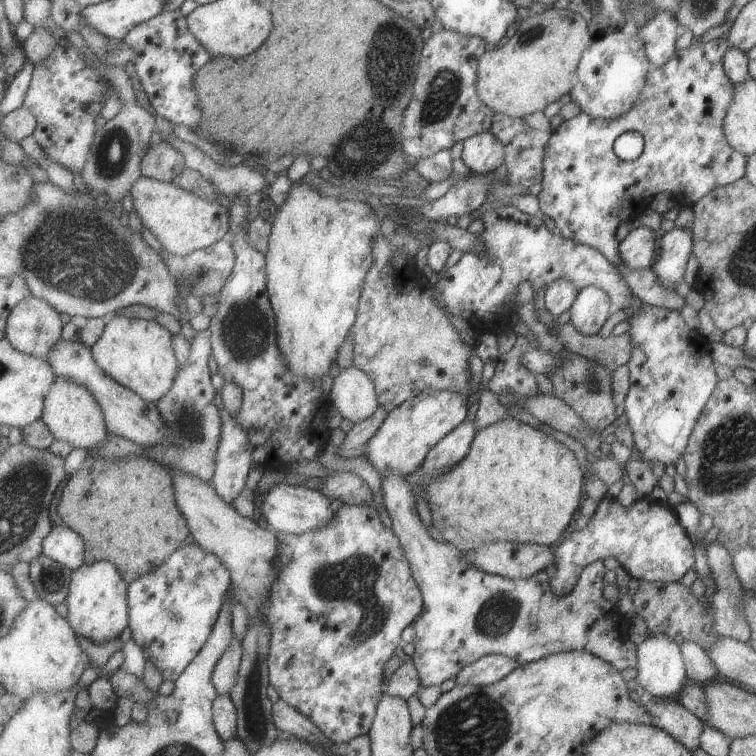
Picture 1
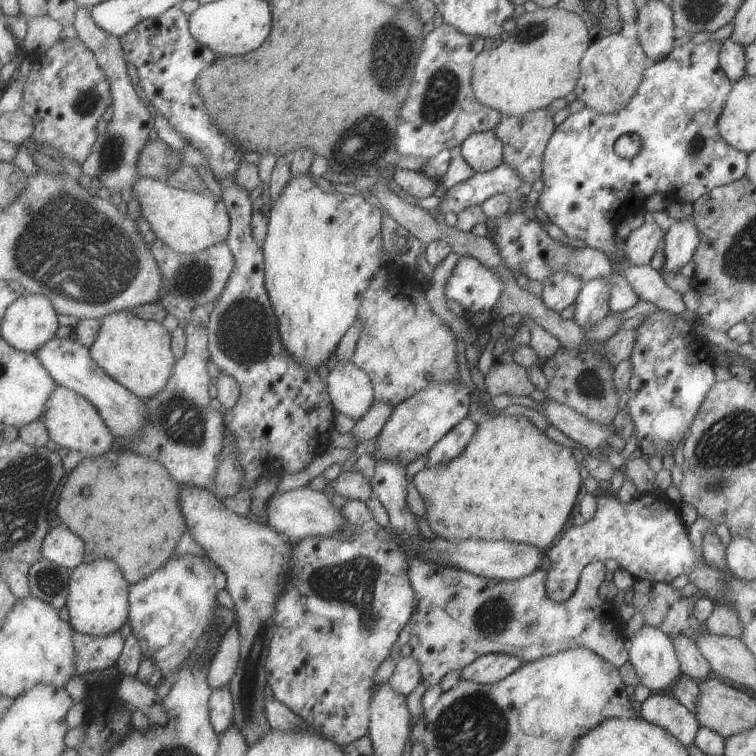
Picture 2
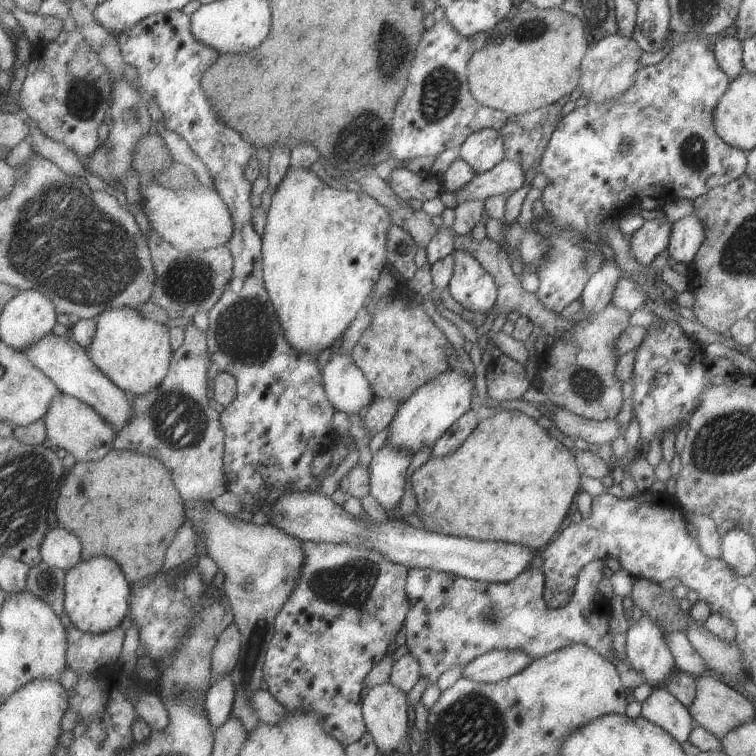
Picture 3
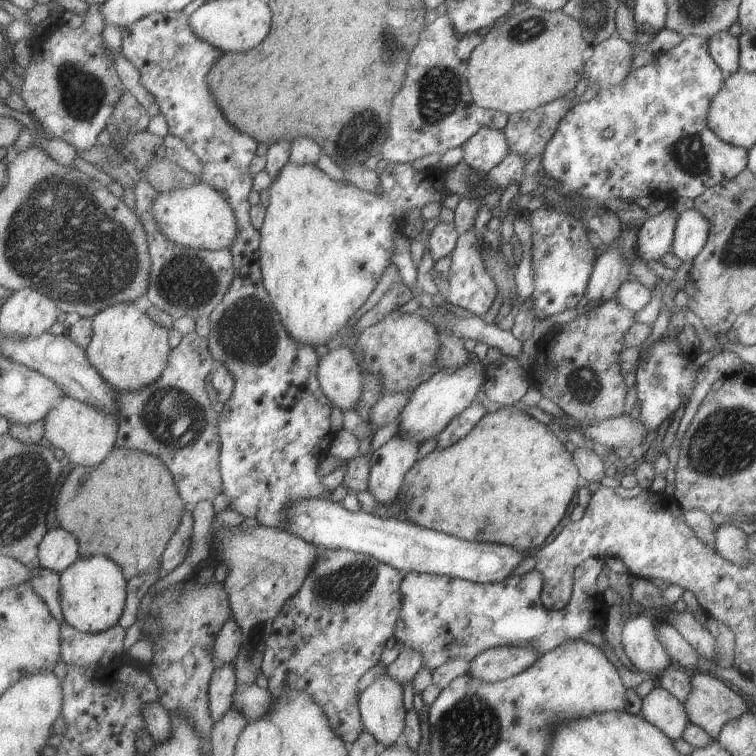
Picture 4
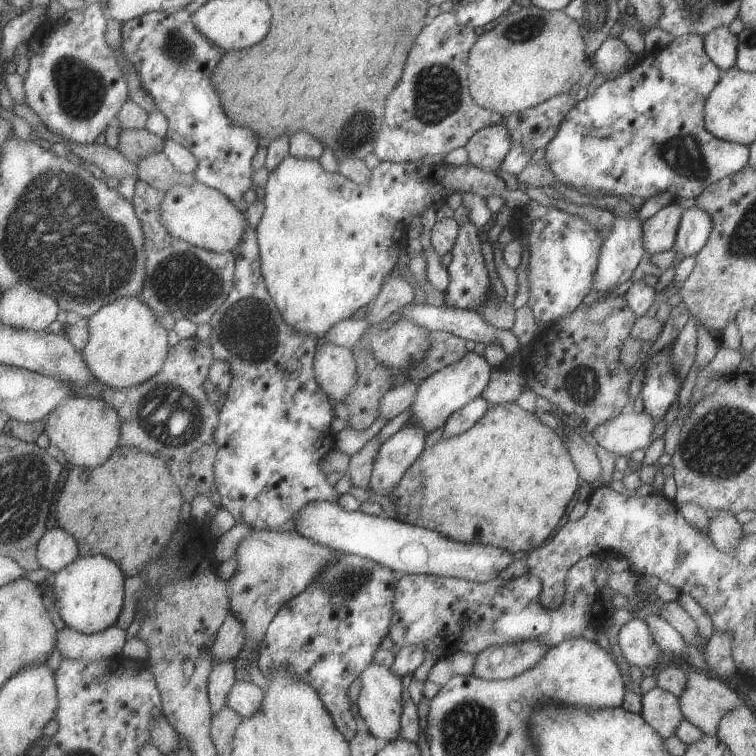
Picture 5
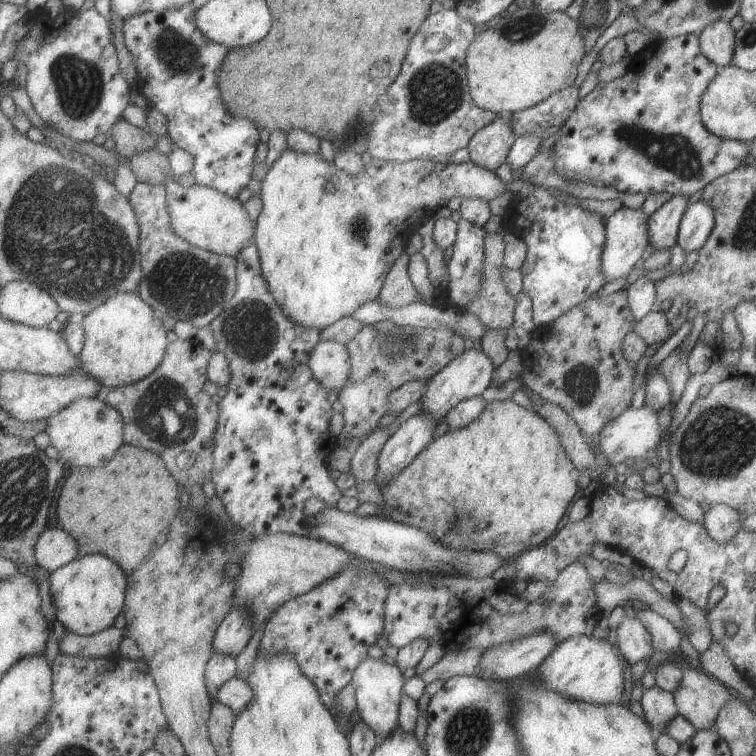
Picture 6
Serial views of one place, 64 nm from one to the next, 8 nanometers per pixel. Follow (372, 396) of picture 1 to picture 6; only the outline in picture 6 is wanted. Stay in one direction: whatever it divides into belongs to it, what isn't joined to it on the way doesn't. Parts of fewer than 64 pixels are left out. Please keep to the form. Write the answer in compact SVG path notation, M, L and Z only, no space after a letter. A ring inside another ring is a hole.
M321 340L310 357L311 371L328 389L339 392L346 386L352 372L348 346L341 342Z

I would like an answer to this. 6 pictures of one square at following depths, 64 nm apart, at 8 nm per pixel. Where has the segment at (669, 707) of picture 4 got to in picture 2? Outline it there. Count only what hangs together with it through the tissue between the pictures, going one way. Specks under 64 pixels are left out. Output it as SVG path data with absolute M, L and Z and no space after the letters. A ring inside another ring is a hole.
M669 692L651 693L641 702L640 718L669 732L683 747L693 744L700 725Z

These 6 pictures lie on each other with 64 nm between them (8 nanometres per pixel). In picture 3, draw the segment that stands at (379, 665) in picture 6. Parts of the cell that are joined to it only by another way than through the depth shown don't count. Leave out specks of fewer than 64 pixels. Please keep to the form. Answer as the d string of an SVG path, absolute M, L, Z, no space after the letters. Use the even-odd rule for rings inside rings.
M389 681L382 685L377 685L369 691L364 691L362 696L362 710L368 732L373 734L381 753L393 753L401 750L405 737L409 733L409 704L407 702L410 701L408 693Z

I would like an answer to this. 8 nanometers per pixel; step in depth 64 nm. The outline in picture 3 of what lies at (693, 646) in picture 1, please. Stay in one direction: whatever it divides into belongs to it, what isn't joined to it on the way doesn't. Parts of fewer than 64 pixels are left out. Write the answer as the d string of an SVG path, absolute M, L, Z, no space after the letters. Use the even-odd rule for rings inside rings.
M664 632L663 640L665 640L667 648L673 656L677 670L692 674L694 677L707 674L708 667L704 660L695 652L691 642L682 632Z

